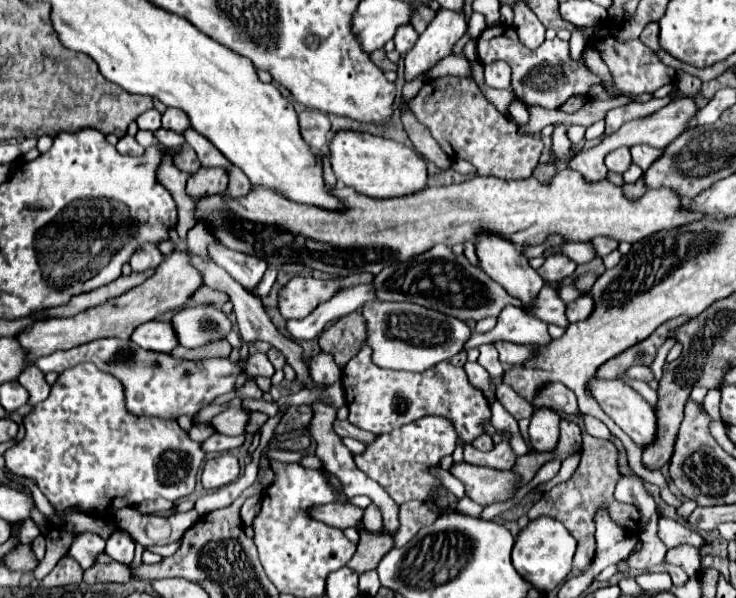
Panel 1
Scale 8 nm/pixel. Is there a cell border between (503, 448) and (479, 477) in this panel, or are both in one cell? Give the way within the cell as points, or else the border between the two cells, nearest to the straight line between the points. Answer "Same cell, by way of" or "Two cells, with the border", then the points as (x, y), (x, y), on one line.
Two cells, with the border (464, 459), (469, 464), (475, 466), (494, 468), (500, 471), (510, 471)

